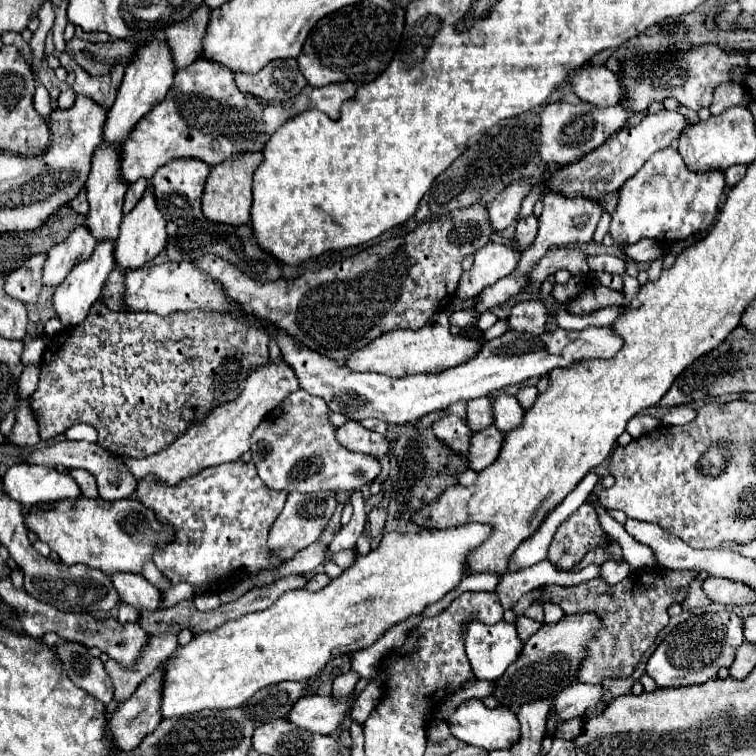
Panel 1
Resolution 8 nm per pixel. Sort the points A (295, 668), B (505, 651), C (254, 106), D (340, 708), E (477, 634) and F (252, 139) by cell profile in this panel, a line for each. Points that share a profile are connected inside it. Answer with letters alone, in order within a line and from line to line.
A
B E
C F
D

